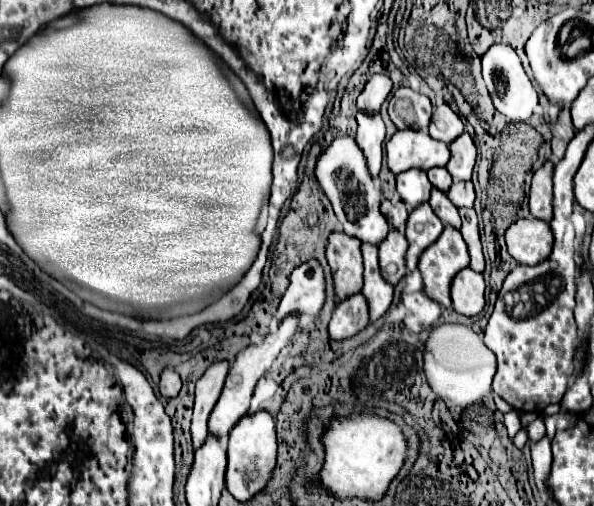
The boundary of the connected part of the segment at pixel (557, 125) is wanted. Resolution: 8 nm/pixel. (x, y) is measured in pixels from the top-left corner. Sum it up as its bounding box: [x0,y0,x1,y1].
[550,106,574,164]

